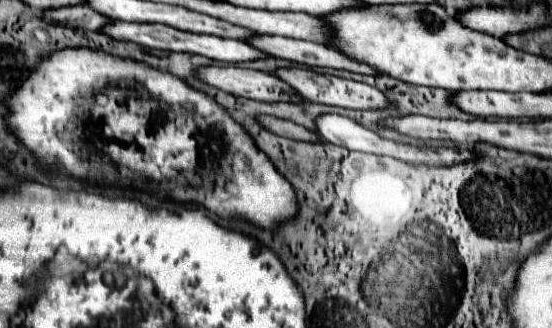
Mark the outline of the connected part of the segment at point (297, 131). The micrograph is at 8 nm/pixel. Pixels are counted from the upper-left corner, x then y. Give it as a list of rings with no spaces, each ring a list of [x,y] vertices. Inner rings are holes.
[[[261,116],[261,124],[265,128],[269,128],[271,132],[277,132],[279,136],[285,136],[285,138],[303,140],[303,142],[321,142],[323,140],[317,132],[311,132],[311,130],[307,130],[295,122],[289,122],[289,120],[279,120],[273,116]]]

